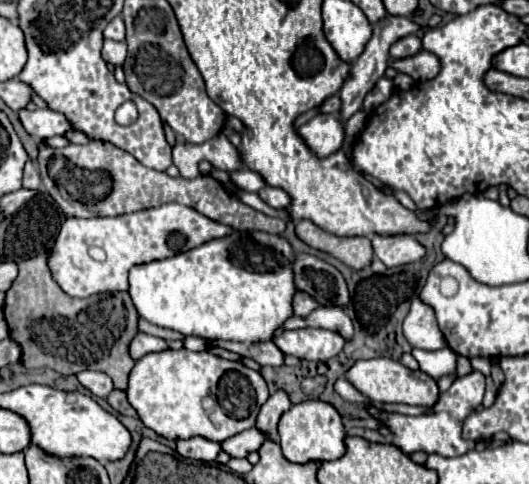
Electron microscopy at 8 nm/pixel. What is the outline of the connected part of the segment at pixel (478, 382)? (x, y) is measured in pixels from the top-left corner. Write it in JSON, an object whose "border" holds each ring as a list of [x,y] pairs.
{"border":[[[472,370],[466,376],[458,376],[452,386],[442,392],[438,396],[438,400],[434,402],[434,406],[430,408],[430,414],[420,414],[420,416],[406,416],[406,414],[398,414],[398,412],[384,412],[382,408],[378,408],[376,404],[368,404],[366,412],[380,420],[392,434],[392,444],[396,448],[400,448],[404,454],[412,454],[412,452],[426,452],[426,454],[442,454],[442,456],[460,456],[464,452],[470,450],[470,442],[462,438],[462,420],[474,412],[474,408],[478,404],[482,404],[482,396],[484,396],[484,374],[478,370]]]}

